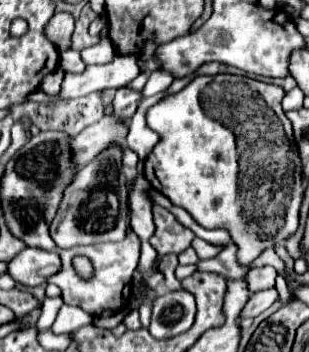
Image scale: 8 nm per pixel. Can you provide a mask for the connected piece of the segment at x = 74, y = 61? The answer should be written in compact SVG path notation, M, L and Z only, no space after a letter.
M72 50L62 52L62 70L66 70L66 72L84 72L84 68L86 68L86 64L80 58L80 52L72 52Z

